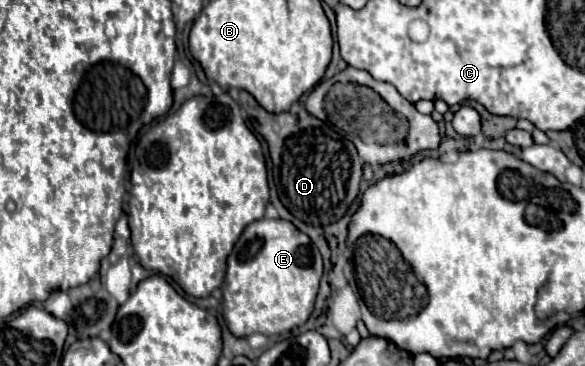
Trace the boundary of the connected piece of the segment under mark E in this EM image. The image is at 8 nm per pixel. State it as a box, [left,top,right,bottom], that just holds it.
[223,218,323,338]

